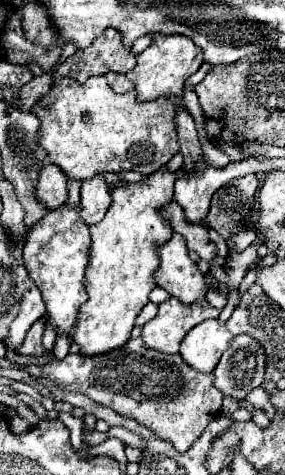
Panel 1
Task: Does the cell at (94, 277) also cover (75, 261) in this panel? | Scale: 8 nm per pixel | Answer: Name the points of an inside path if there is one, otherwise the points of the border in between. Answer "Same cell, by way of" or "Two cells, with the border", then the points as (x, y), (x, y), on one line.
Two cells, with the border (71, 341), (72, 334), (76, 331), (79, 309), (88, 299), (87, 290), (83, 287), (83, 279), (89, 262), (89, 249), (91, 246), (90, 226)

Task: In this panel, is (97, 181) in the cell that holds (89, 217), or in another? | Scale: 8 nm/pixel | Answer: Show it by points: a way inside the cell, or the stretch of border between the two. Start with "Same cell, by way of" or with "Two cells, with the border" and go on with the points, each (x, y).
Same cell, by way of (91, 199)

